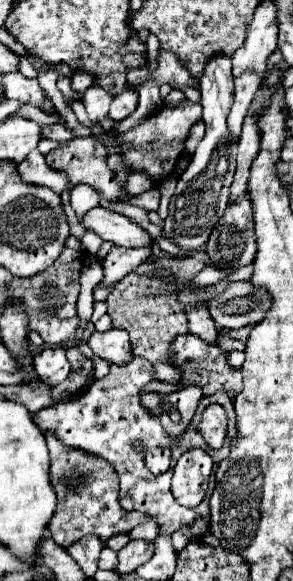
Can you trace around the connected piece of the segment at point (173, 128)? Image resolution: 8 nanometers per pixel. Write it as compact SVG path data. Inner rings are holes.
M184 99L178 107L164 107L160 109L156 115L140 121L136 127L132 127L126 133L118 133L112 131L108 133L110 137L106 141L102 141L108 147L108 165L114 169L118 163L124 163L130 167L130 171L146 171L150 177L154 179L164 179L166 175L172 173L176 159L182 155L184 151L184 141L190 133L190 127L196 125L198 121L202 121L202 107L200 103L192 103L188 99ZM124 145L144 145L144 147L136 147L136 149L128 149L124 151Z

